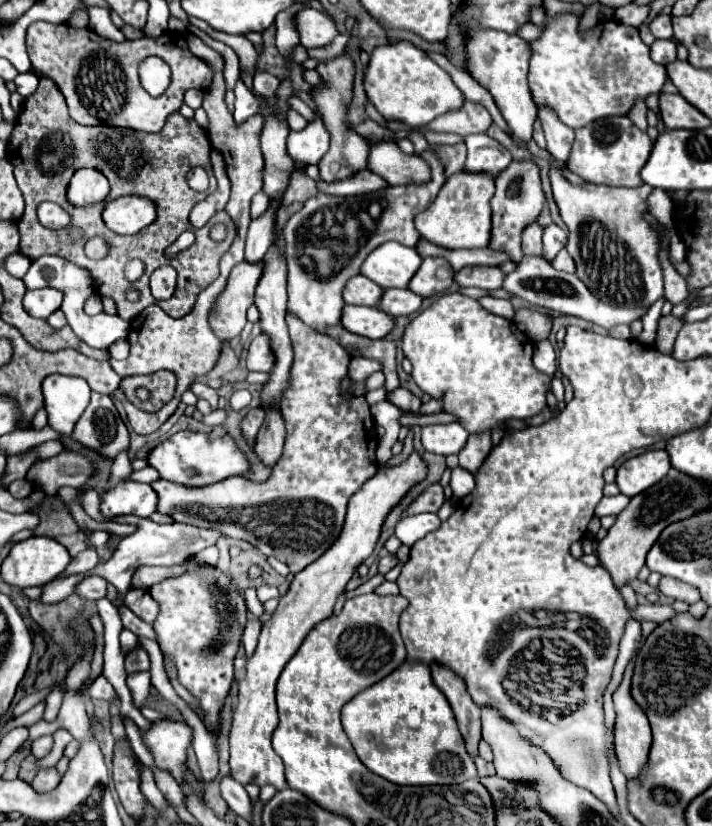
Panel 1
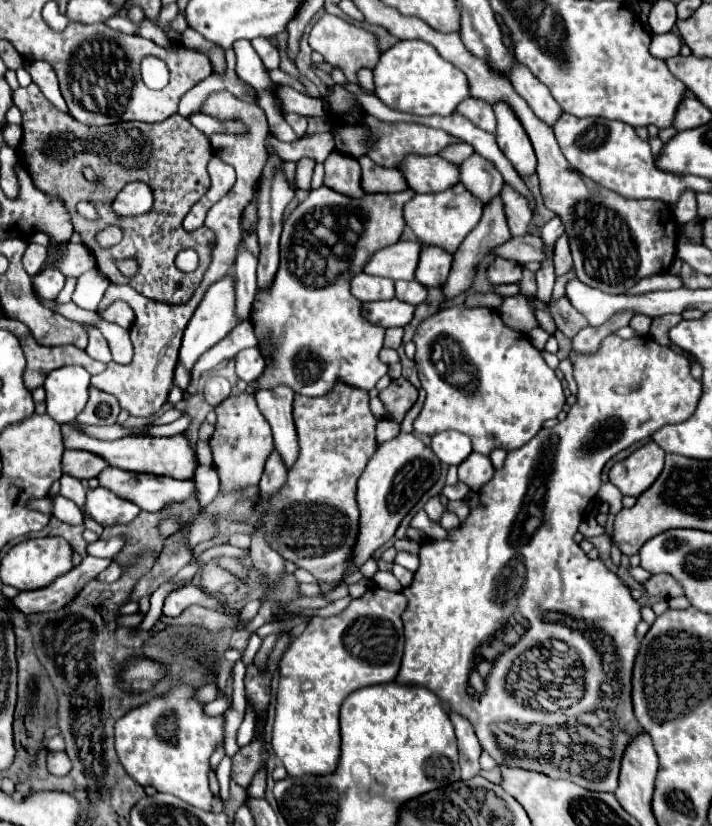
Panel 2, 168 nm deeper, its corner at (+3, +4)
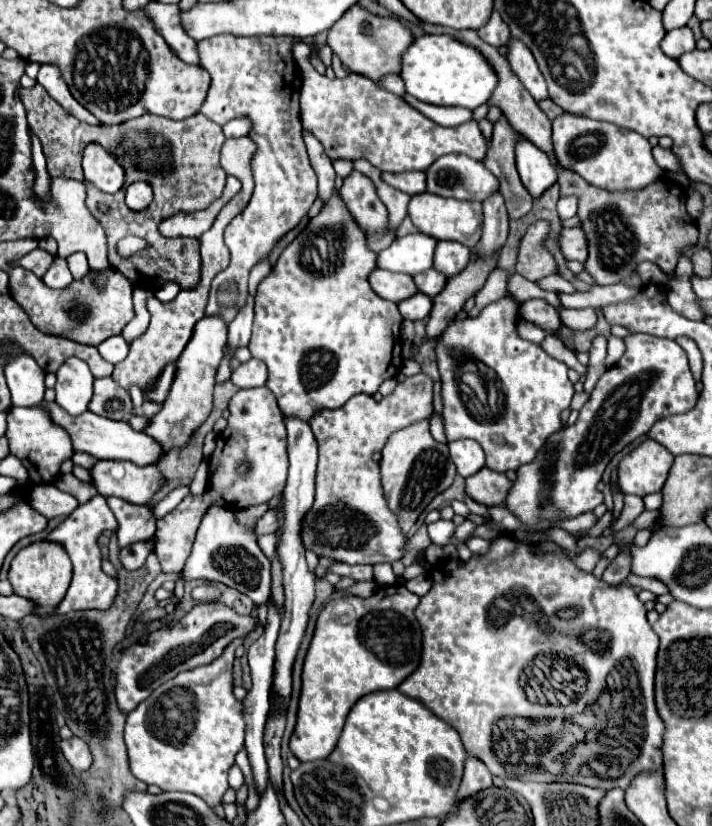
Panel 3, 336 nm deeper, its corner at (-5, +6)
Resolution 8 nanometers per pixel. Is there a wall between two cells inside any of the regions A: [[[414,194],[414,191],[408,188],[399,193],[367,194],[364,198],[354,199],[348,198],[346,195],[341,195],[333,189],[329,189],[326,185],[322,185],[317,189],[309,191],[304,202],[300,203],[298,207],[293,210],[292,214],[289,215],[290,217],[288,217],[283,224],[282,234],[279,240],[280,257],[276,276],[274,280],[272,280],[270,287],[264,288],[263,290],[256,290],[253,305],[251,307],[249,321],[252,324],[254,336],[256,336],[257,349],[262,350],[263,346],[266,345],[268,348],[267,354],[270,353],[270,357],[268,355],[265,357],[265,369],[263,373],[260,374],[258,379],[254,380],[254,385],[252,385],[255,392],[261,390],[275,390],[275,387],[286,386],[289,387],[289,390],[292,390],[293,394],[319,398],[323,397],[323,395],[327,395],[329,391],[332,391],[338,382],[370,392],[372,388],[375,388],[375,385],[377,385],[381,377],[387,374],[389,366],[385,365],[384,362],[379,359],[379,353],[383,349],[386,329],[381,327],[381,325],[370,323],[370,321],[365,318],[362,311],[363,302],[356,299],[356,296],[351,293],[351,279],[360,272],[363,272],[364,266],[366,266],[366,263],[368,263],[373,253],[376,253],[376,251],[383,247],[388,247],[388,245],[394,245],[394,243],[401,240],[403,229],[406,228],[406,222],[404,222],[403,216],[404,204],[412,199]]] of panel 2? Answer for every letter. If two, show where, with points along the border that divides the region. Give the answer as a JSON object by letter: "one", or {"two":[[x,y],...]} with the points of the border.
{"A":"one"}

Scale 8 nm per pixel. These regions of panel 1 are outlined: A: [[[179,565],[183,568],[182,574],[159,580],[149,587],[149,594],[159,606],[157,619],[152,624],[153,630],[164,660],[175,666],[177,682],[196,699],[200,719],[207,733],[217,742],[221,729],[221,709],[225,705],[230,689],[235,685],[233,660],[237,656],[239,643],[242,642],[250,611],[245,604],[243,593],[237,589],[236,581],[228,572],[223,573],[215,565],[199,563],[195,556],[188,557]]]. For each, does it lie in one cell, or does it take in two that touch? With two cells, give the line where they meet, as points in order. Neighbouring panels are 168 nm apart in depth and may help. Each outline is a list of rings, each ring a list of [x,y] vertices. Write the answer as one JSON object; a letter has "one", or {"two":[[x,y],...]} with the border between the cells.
{"A":"one"}

